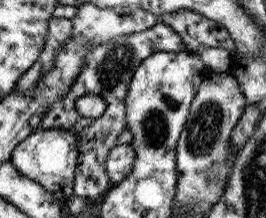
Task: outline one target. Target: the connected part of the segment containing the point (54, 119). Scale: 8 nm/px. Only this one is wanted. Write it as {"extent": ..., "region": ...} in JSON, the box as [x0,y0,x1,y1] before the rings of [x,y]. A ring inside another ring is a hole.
{"extent":[41,23,194,202],"region":[[[155,23],[147,30],[139,31],[133,34],[116,36],[96,44],[91,47],[83,57],[83,64],[79,69],[79,74],[72,80],[67,92],[61,97],[58,103],[54,102],[47,107],[46,113],[41,115],[43,129],[72,129],[72,133],[77,131],[79,138],[76,139],[76,167],[74,167],[74,177],[72,180],[72,192],[80,198],[88,199],[94,202],[98,202],[104,193],[112,187],[112,183],[109,180],[108,174],[104,171],[104,160],[108,156],[108,152],[112,150],[112,147],[116,146],[116,138],[120,132],[125,129],[126,126],[126,114],[125,114],[125,97],[129,78],[133,71],[140,65],[142,60],[145,60],[149,55],[156,52],[184,52],[194,53],[193,45],[189,42],[189,45],[184,45],[183,41],[173,33],[173,31],[162,23]],[[86,93],[94,93],[102,95],[105,100],[105,108],[103,112],[96,119],[81,117],[75,112],[73,103],[75,99],[82,97]]]}

